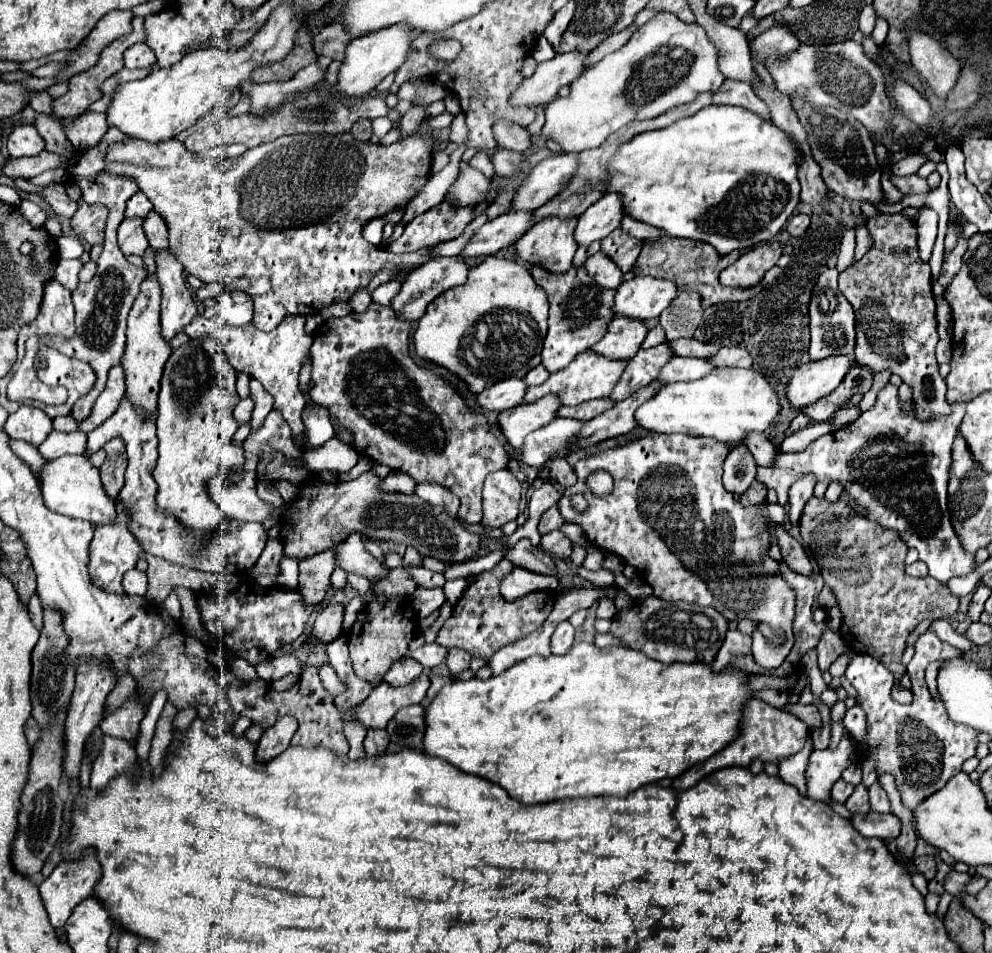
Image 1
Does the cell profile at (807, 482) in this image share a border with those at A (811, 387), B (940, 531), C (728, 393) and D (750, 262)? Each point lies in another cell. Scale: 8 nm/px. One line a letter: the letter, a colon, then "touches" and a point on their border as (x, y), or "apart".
A: apart
B: touches (796, 480)
C: apart
D: apart

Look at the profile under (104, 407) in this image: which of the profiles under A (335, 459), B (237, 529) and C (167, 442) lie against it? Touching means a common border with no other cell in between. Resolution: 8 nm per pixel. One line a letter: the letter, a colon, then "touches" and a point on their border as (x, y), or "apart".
A: apart
B: touches (107, 418)
C: apart

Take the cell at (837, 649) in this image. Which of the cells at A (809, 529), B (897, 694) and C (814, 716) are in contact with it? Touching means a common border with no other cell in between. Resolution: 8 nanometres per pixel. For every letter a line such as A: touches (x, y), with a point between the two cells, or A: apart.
A: touches (842, 639)
B: apart
C: apart

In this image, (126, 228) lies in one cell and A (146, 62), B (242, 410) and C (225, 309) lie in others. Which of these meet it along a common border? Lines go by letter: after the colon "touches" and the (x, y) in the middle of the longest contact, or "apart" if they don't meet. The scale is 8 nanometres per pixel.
A: apart
B: apart
C: apart

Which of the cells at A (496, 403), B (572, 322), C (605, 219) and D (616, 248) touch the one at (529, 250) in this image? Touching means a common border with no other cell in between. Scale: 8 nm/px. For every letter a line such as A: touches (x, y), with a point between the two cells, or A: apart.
A: apart
B: touches (551, 272)
C: touches (573, 232)
D: apart

